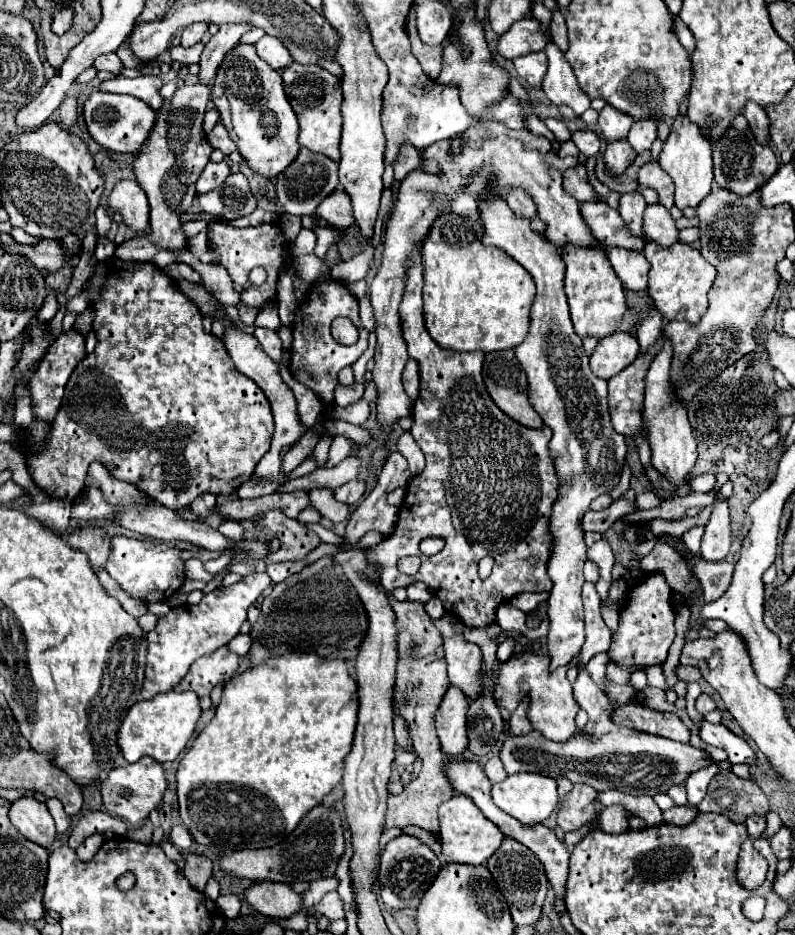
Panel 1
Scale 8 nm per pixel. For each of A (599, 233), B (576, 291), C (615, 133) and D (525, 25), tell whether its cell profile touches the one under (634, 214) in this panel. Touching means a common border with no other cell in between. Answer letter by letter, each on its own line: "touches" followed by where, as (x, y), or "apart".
A: touches (627, 227)
B: apart
C: apart
D: apart

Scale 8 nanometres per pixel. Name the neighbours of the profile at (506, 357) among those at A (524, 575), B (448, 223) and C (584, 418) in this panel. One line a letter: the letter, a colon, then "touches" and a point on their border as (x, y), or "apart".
A: touches (498, 406)
B: touches (499, 350)
C: touches (528, 388)

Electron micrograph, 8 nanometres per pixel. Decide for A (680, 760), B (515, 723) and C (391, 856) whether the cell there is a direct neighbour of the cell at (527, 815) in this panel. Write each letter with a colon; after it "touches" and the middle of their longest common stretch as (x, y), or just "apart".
A: touches (534, 772)
B: apart
C: apart

